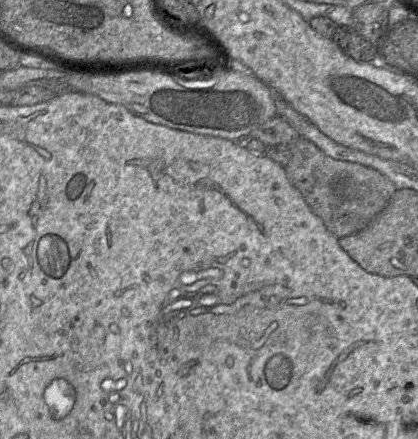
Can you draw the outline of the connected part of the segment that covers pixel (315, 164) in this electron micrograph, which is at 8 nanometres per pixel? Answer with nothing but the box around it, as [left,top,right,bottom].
[285,137,396,239]

